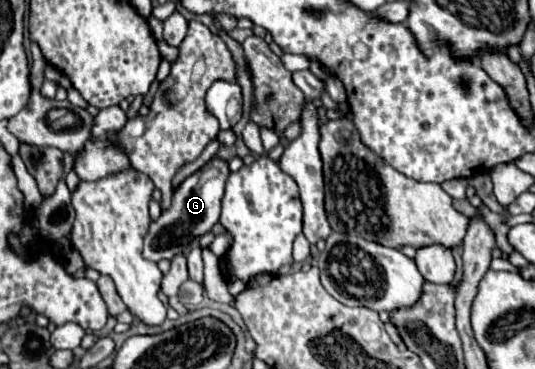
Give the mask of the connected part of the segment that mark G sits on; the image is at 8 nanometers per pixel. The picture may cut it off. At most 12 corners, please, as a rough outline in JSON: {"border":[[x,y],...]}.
{"border":[[211,159],[173,191],[143,257],[187,253],[219,221],[229,167]]}

